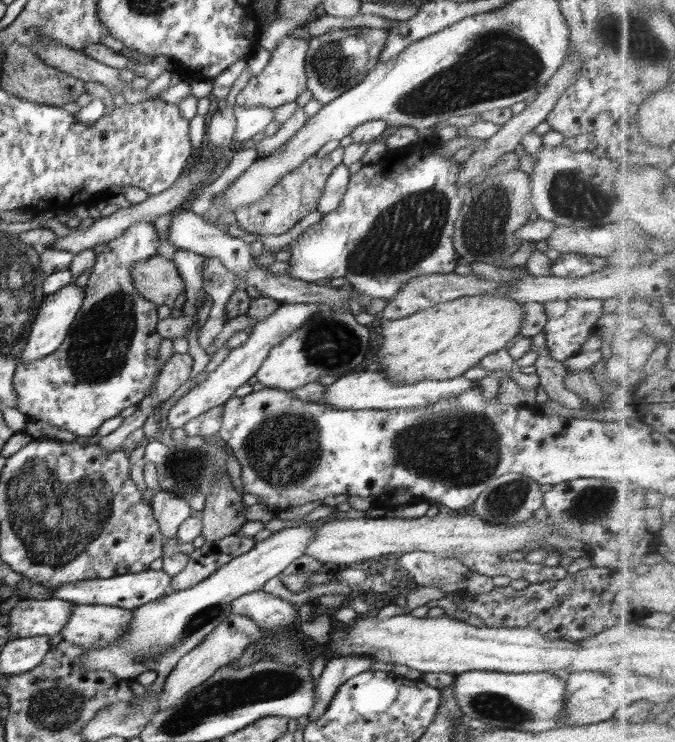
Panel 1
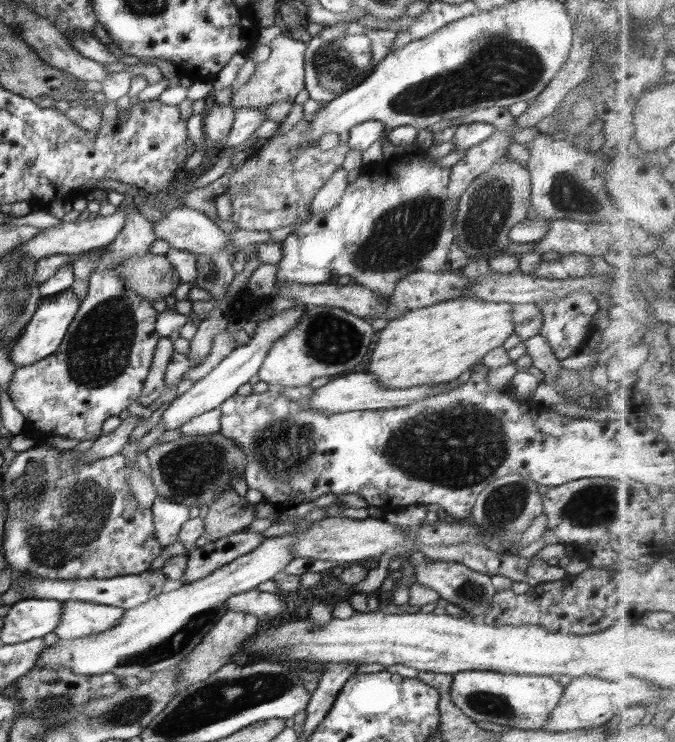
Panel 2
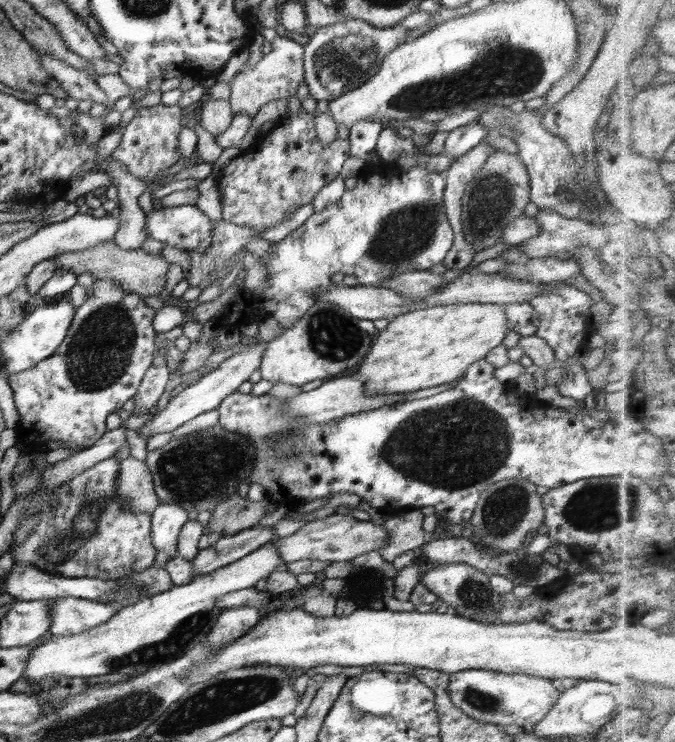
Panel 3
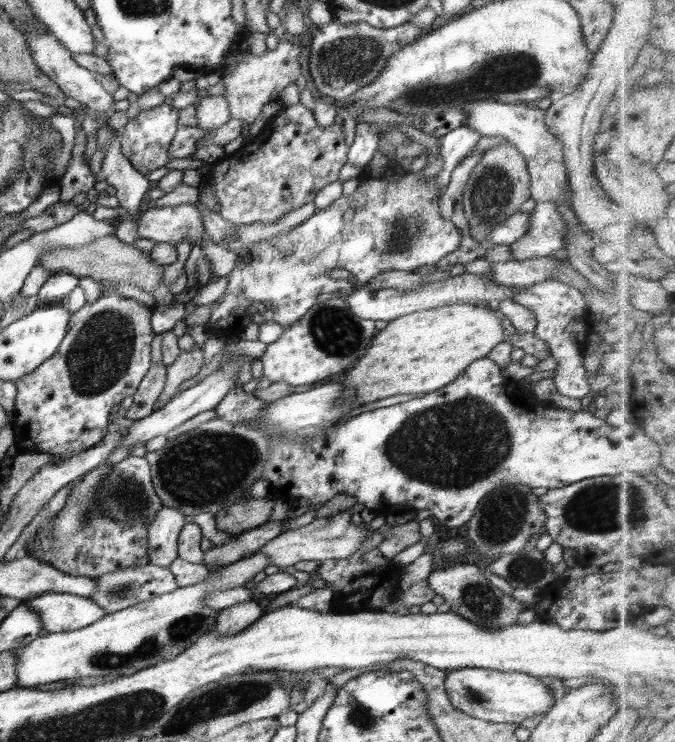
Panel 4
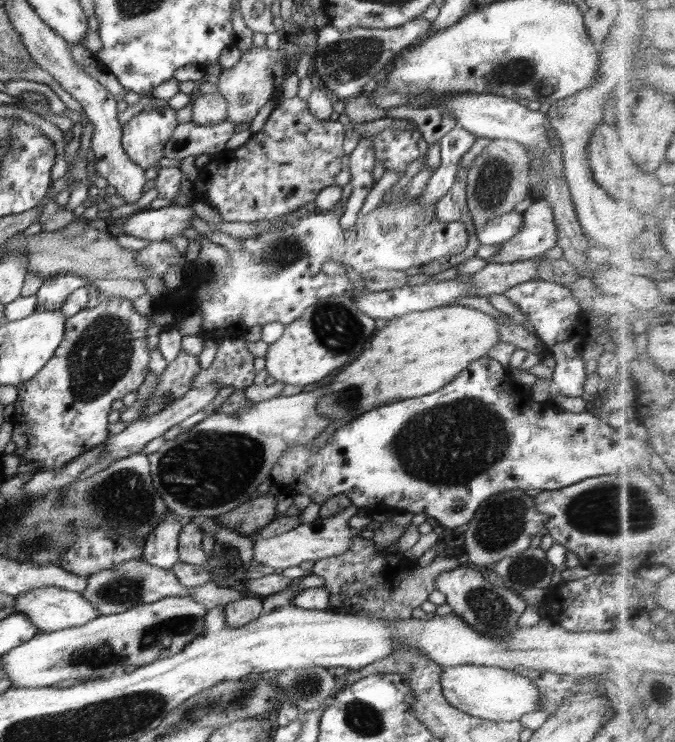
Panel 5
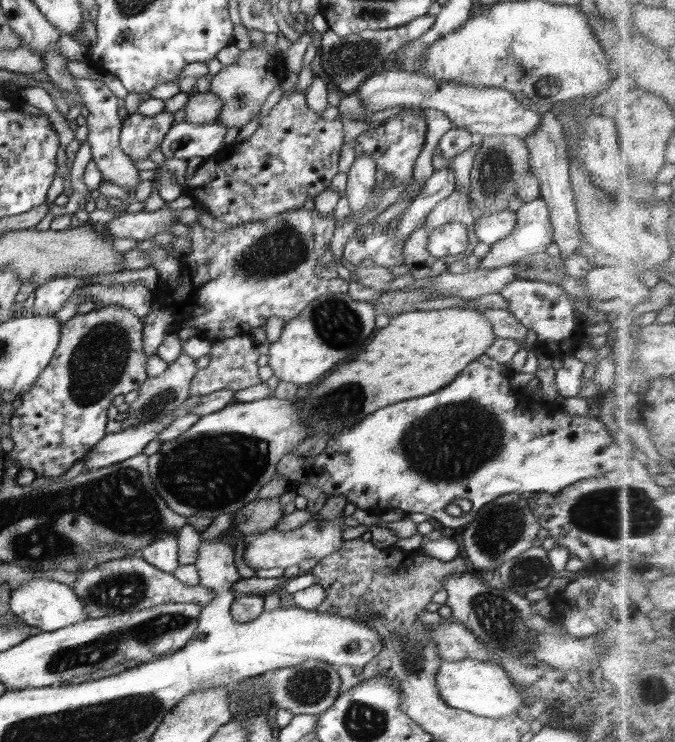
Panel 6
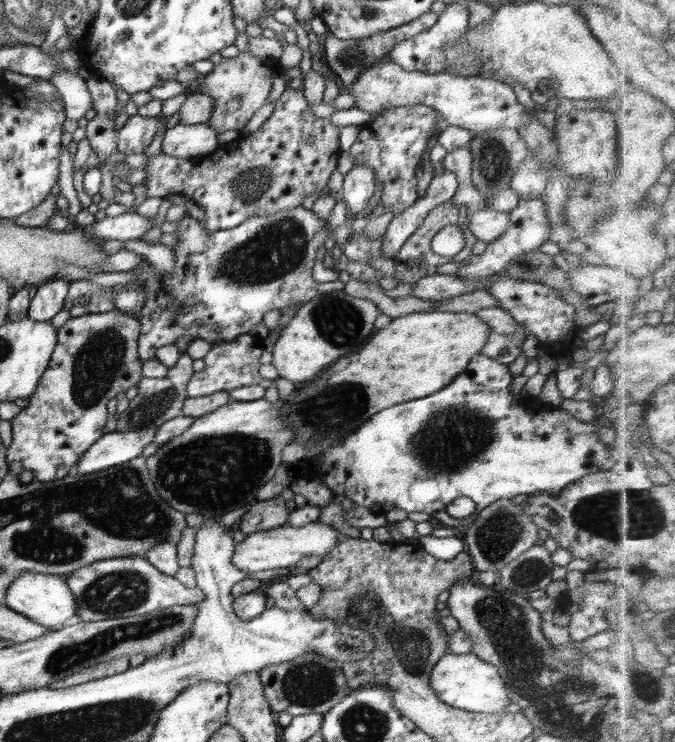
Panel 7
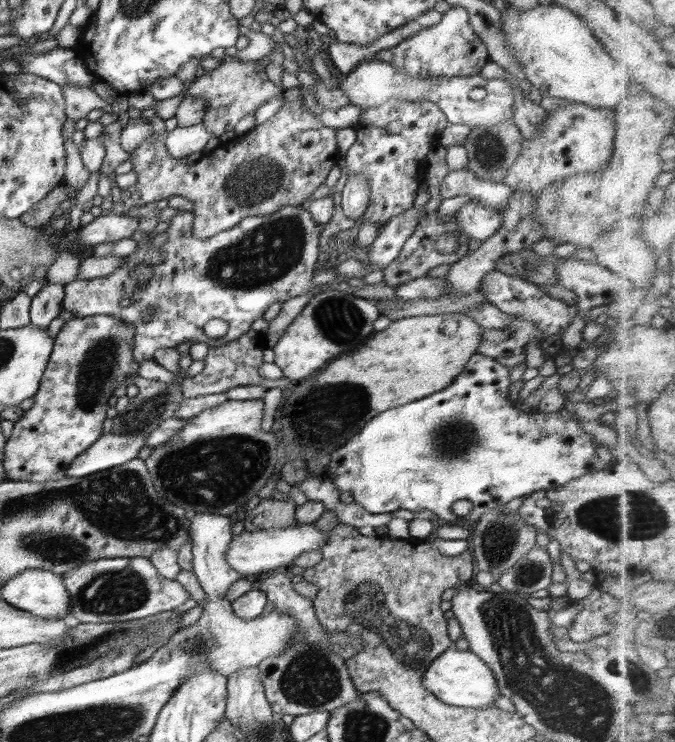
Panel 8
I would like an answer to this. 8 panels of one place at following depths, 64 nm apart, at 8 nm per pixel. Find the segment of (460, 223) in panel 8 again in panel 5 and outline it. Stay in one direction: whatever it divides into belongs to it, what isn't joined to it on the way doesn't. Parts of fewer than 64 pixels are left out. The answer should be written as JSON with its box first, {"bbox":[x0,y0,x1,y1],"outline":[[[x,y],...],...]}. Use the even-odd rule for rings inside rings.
{"bbox":[477,212,521,246],"outline":[[[510,212],[496,216],[486,226],[479,229],[479,232],[477,232],[478,240],[481,244],[488,244],[488,246],[505,243],[520,231],[521,223],[520,213]]]}

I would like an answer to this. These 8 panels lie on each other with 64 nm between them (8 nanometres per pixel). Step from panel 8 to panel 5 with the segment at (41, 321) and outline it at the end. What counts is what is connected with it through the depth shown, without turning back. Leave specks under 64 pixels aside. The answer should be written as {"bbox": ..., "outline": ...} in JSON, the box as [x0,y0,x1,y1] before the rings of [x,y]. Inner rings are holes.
{"bbox":[35,274,87,310],"outline":[[[56,274],[45,279],[36,294],[35,310],[60,310],[74,290],[86,286],[87,279],[70,274]]]}

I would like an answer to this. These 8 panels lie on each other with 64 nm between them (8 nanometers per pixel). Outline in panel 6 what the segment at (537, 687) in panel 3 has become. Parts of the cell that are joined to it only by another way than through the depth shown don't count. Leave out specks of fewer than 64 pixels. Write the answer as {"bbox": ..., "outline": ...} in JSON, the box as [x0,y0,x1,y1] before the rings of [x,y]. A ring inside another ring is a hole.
{"bbox":[436,658,525,718],"outline":[[[472,658],[460,661],[441,661],[436,673],[436,684],[441,698],[448,706],[464,710],[480,717],[504,718],[517,714],[516,709],[525,707],[520,688],[512,686],[512,680],[503,668],[492,663],[480,662]]]}

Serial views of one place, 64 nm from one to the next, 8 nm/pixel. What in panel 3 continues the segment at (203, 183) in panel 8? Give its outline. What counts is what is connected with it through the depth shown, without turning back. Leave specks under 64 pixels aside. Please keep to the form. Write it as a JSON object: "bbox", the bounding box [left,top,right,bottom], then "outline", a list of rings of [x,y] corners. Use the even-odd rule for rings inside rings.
{"bbox":[215,109,349,232],"outline":[[[304,109],[298,110],[296,114],[288,114],[282,117],[277,122],[274,122],[274,126],[271,130],[268,130],[265,134],[256,135],[254,142],[249,148],[243,148],[241,154],[236,156],[234,160],[230,162],[224,169],[220,170],[215,182],[217,183],[217,189],[219,192],[219,197],[222,203],[222,217],[224,221],[236,224],[237,226],[242,226],[248,228],[254,232],[261,232],[263,229],[268,227],[276,227],[284,220],[290,219],[290,216],[300,209],[301,207],[310,204],[314,197],[326,186],[329,182],[332,182],[336,176],[340,175],[340,170],[342,170],[342,165],[349,158],[349,143],[347,140],[342,140],[339,137],[335,138],[334,142],[325,144],[317,135],[315,130],[315,115],[308,114]]]}

